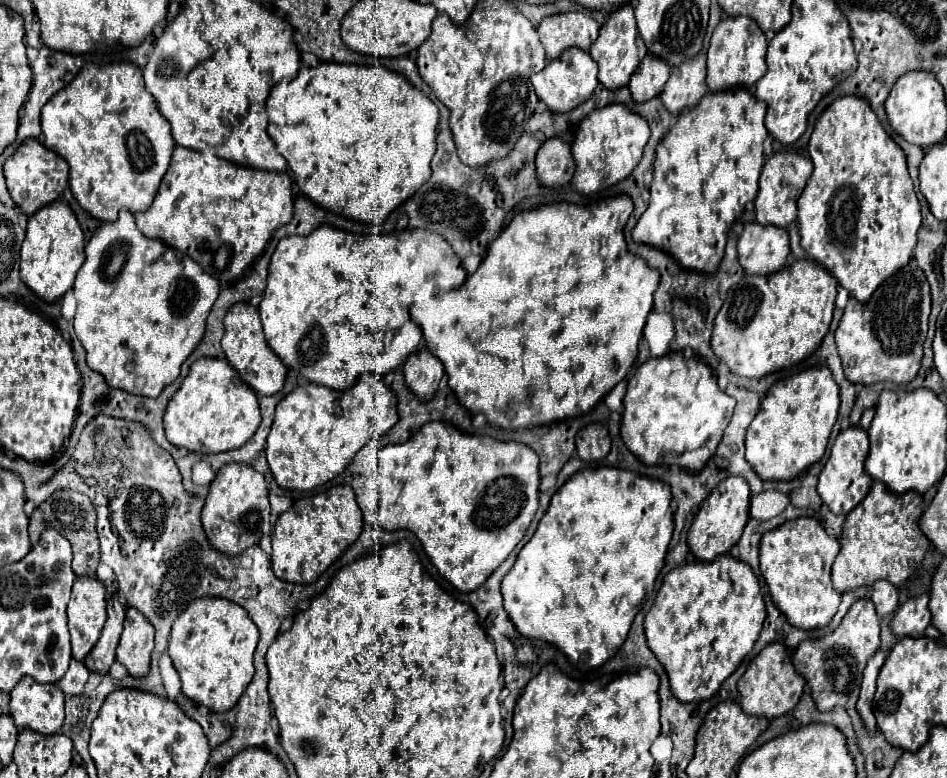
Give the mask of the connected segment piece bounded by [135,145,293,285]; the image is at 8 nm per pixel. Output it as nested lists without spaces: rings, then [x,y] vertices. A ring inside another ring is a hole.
[[[175,145],[171,165],[159,185],[159,193],[153,205],[135,215],[137,229],[147,237],[157,237],[167,245],[173,245],[215,277],[223,285],[235,281],[243,275],[243,271],[253,263],[253,259],[263,251],[271,233],[289,223],[293,219],[293,193],[291,193],[291,177],[287,173],[263,171],[253,167],[243,167],[233,161],[225,161],[221,157],[205,157],[199,151],[191,151],[187,147]],[[219,249],[227,249],[229,255],[217,255]]]

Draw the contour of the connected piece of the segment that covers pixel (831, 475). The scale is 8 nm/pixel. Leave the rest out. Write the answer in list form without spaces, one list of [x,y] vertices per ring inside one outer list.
[[[857,425],[849,427],[835,437],[835,441],[831,445],[829,459],[823,467],[823,471],[819,475],[819,483],[817,483],[817,493],[821,495],[823,503],[831,509],[831,513],[847,515],[869,493],[873,479],[863,469],[867,453],[869,453],[869,439],[867,439],[867,433],[861,427],[857,427]]]

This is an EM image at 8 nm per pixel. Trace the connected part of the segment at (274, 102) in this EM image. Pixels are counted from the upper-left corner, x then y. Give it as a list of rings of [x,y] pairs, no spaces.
[[[319,63],[317,67],[301,67],[299,75],[293,81],[281,81],[271,89],[267,99],[267,117],[269,117],[269,137],[275,141],[279,153],[287,159],[299,189],[317,205],[333,213],[339,213],[347,219],[380,225],[393,209],[403,205],[431,177],[429,163],[435,155],[439,109],[425,93],[415,89],[401,73],[389,71],[385,67],[367,67],[367,65],[351,65],[351,63]]]

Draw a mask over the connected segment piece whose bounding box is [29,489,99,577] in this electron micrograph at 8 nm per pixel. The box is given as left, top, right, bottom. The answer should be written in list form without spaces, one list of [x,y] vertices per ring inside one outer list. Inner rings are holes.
[[[57,491],[53,493],[47,501],[43,501],[31,515],[29,523],[29,539],[35,545],[41,539],[41,533],[45,529],[55,529],[59,531],[73,547],[73,571],[75,575],[95,575],[97,563],[99,563],[99,541],[95,533],[95,511],[89,501],[89,497],[77,493],[77,491]]]

